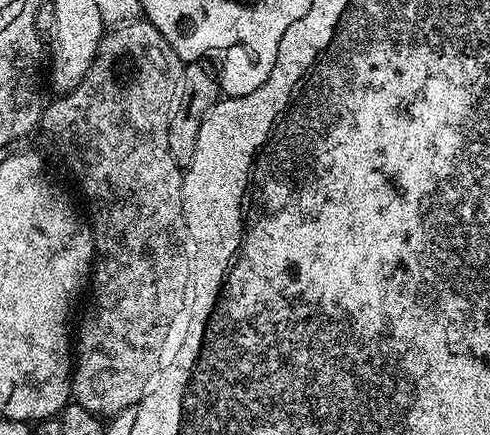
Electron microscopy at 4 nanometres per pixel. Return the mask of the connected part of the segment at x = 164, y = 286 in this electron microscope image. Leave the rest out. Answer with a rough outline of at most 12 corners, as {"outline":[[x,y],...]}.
{"outline":[[104,31],[43,109],[91,211],[71,400],[134,408],[188,339],[184,61]]}

